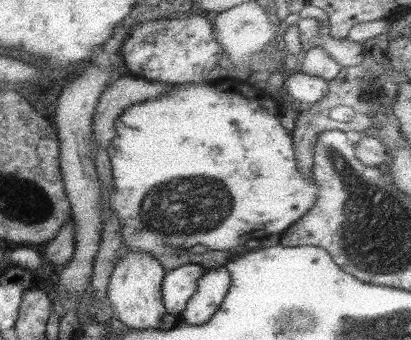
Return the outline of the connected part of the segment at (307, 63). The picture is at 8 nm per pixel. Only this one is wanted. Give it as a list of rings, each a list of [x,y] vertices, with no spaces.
[[[313,47],[294,62],[296,70],[309,76],[316,76],[327,82],[337,77],[341,67],[321,47]]]

